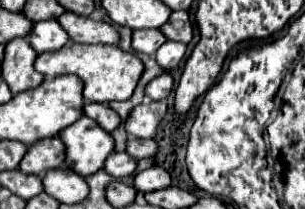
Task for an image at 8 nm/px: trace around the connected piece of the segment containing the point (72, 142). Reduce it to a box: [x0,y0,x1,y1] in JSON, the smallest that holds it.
[58,117,114,177]

